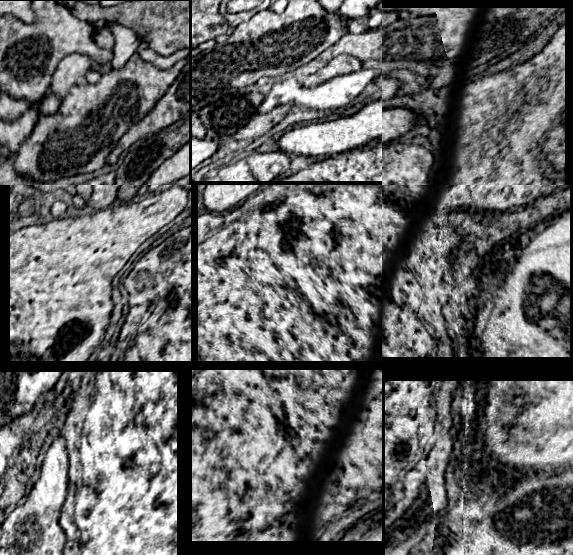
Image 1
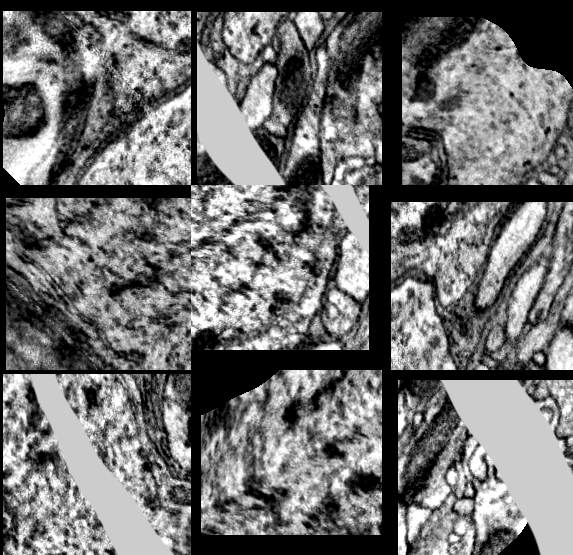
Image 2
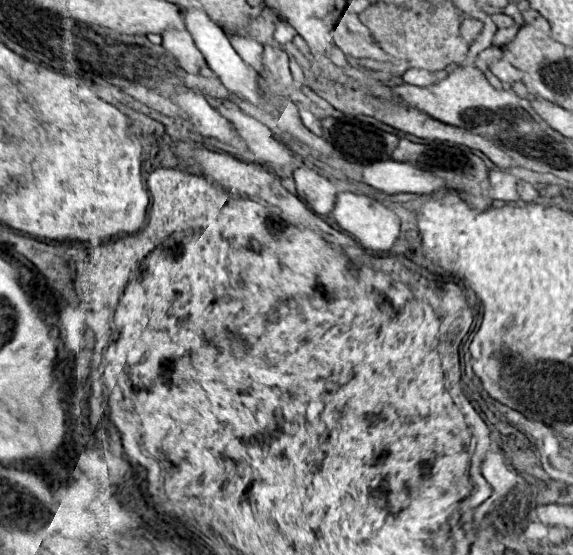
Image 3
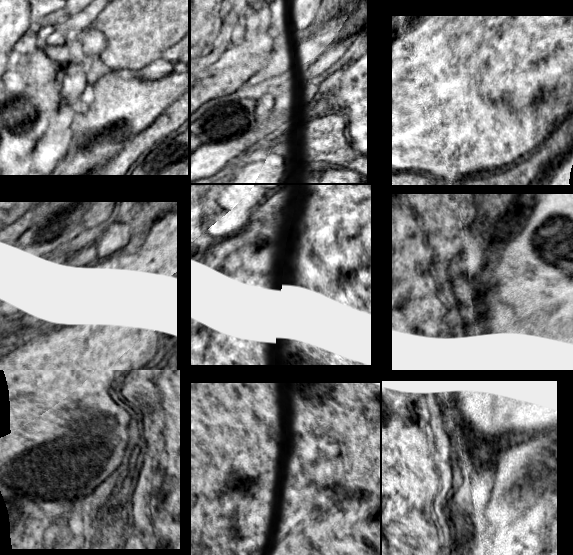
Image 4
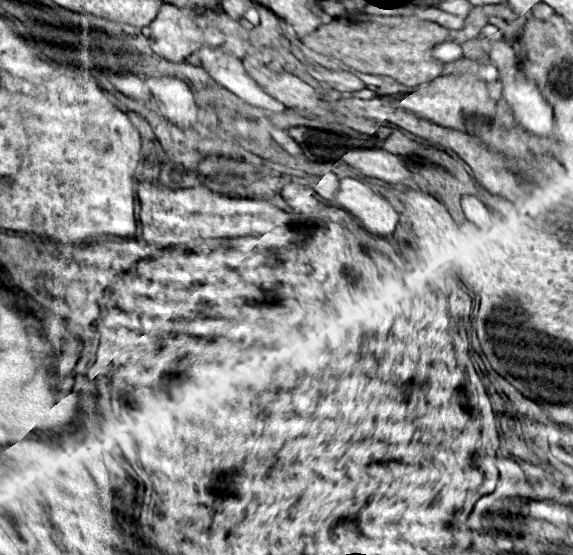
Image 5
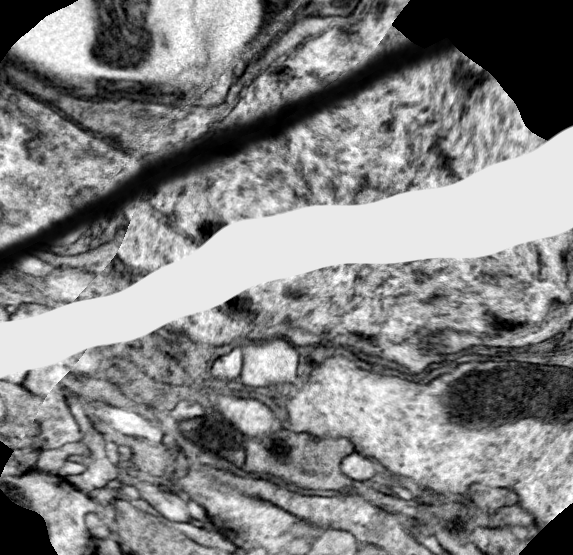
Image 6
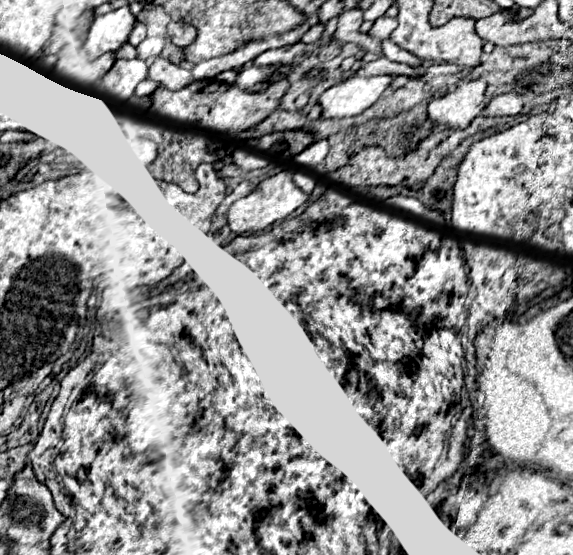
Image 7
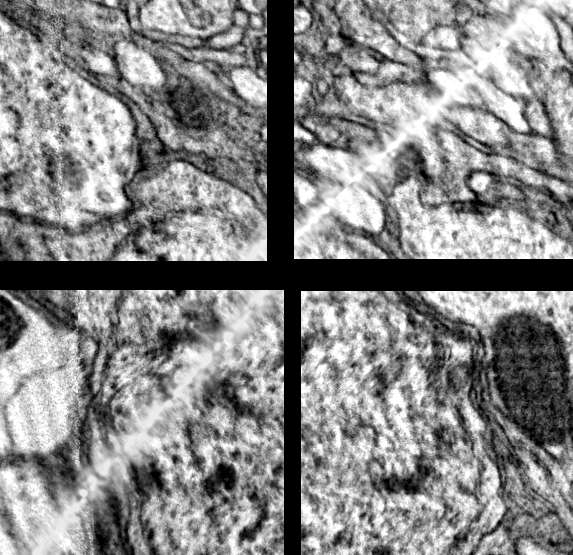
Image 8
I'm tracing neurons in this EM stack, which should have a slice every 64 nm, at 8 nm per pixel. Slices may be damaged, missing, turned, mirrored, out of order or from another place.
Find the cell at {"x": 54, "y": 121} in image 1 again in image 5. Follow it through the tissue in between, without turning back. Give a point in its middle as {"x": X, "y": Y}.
{"x": 455, "y": 101}

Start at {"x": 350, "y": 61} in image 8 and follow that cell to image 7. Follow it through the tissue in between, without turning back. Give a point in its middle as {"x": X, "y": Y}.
{"x": 249, "y": 77}

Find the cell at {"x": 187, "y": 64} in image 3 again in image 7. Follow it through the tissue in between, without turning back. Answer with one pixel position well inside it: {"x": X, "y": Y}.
{"x": 456, "y": 42}

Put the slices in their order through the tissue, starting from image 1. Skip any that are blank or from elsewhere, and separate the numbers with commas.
1, 2, 3, 4, 5, 6, 7, 8

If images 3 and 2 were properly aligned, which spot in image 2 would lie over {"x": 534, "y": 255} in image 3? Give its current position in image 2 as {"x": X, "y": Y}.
{"x": 508, "y": 127}

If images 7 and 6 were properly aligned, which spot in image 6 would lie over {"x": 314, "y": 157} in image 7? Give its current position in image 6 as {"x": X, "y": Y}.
{"x": 191, "y": 404}

